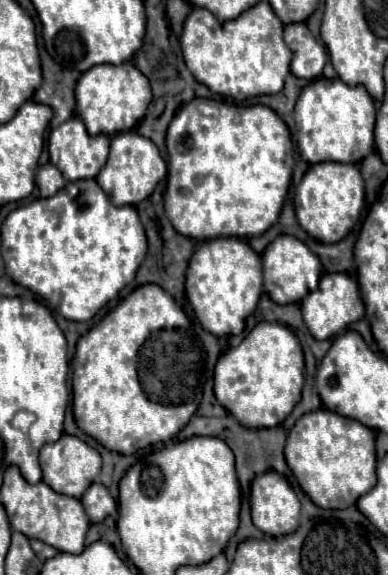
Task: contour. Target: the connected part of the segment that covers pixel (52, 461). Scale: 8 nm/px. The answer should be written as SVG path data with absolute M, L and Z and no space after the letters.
M63 433L59 441L47 443L45 447L41 447L39 461L43 469L43 481L49 487L53 487L53 491L63 495L73 495L75 499L81 499L85 489L89 489L89 485L97 479L101 471L101 455L93 447L89 447L85 441L67 433Z

